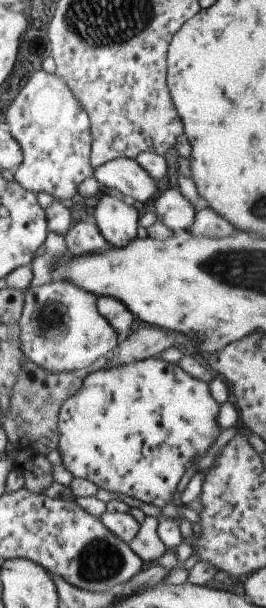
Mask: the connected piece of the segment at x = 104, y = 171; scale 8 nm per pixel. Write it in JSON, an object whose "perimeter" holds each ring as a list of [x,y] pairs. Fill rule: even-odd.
{"perimeter":[[[118,158],[94,169],[94,179],[104,190],[115,189],[125,197],[147,203],[163,187],[162,182],[155,181],[136,159]]]}

